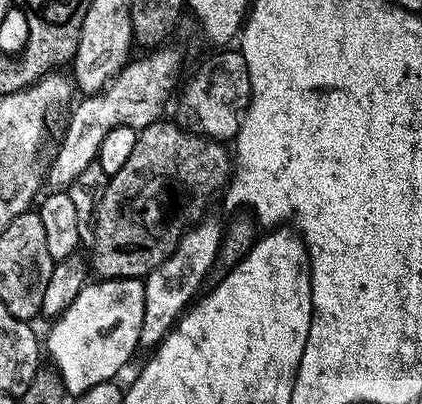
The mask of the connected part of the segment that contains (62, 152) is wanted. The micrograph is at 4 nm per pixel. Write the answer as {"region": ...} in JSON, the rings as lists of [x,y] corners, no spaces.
{"region":[[[159,46],[142,54],[139,60],[131,59],[103,91],[83,95],[82,101],[73,105],[74,113],[66,124],[66,133],[58,144],[58,153],[55,154],[50,169],[47,172],[45,169],[44,172],[45,183],[47,180],[51,189],[69,189],[70,183],[76,180],[90,163],[97,161],[101,142],[110,131],[118,127],[141,130],[163,119],[162,111],[165,110],[170,95],[171,100],[175,95],[179,87],[178,75],[182,72],[182,56],[170,47]]]}

